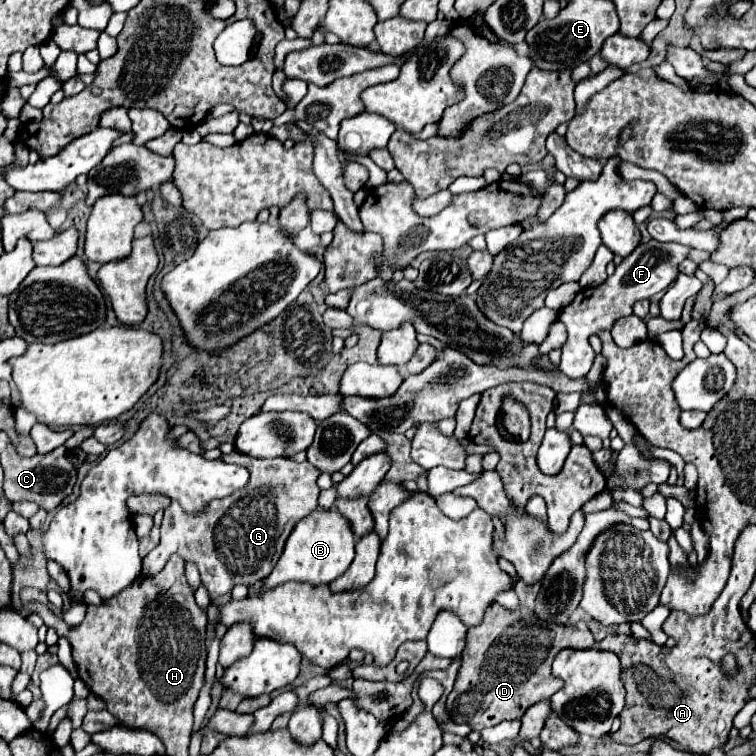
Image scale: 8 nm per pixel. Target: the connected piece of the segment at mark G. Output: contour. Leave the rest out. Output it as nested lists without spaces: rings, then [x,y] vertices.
[[[239,451],[221,455],[221,459],[245,465],[251,473],[249,487],[225,499],[215,499],[201,515],[185,515],[179,503],[171,503],[165,509],[161,523],[161,541],[142,561],[142,573],[155,577],[175,551],[185,561],[197,565],[201,583],[207,587],[211,599],[217,599],[235,587],[235,571],[253,571],[253,583],[265,579],[275,567],[289,533],[305,515],[317,509],[319,497],[319,487],[315,483],[319,475],[309,461],[249,459],[249,455],[241,455]]]

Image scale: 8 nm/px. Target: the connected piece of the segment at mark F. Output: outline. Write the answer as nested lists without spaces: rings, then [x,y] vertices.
[[[647,241],[641,243],[629,257],[625,257],[615,273],[605,279],[599,287],[583,289],[575,295],[575,299],[559,313],[559,321],[565,323],[569,331],[569,339],[563,345],[563,355],[559,363],[559,371],[571,379],[581,379],[589,373],[595,359],[595,353],[589,345],[589,337],[599,329],[611,329],[613,319],[623,315],[631,315],[635,301],[651,299],[653,295],[665,291],[677,277],[679,277],[679,263],[689,257],[689,247],[681,243],[661,243],[661,241]]]

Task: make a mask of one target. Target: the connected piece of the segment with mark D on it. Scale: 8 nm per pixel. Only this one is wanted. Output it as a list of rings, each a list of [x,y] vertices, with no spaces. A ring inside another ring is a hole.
[[[493,603],[485,613],[483,623],[467,631],[459,675],[453,691],[447,695],[449,717],[455,723],[467,723],[477,731],[505,719],[521,719],[527,707],[547,701],[563,687],[563,683],[551,675],[553,657],[563,647],[589,649],[595,647],[595,639],[585,623],[541,623],[541,619],[533,615],[533,609],[525,605],[521,605],[517,611],[509,611]]]

